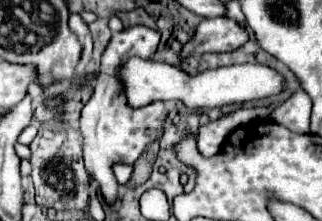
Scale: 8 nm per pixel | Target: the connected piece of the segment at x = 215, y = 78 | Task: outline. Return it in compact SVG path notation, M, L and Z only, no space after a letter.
M130 58L126 64L118 68L118 80L122 82L126 100L132 108L142 108L156 100L162 102L184 102L188 108L222 108L230 104L246 104L262 98L272 98L284 92L286 80L284 76L264 64L238 64L238 66L222 66L214 70L204 70L194 76L186 74L178 66Z

